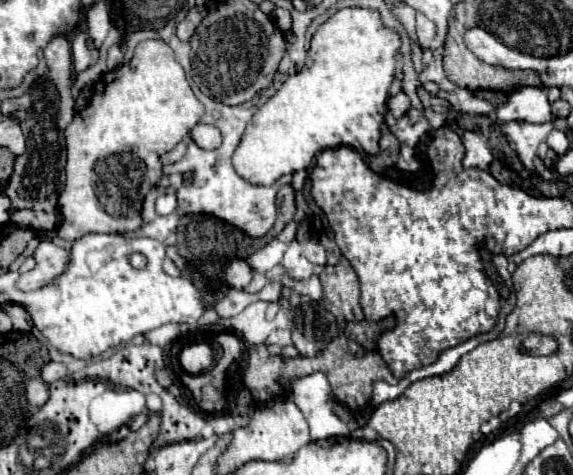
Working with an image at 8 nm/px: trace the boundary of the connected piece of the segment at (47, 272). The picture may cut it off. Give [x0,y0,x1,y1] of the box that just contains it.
[16,239,70,291]

